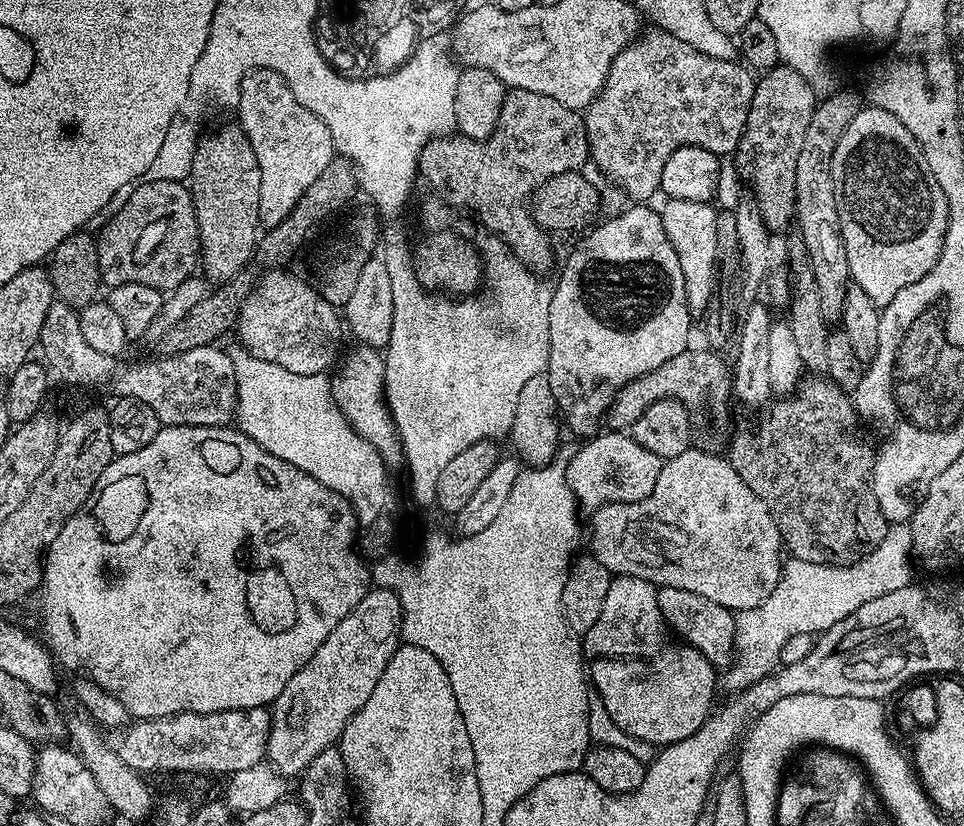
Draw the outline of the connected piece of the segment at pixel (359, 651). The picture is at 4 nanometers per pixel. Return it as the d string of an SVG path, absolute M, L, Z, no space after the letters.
M373 587L362 602L330 630L326 642L322 642L310 662L286 682L286 690L282 690L276 703L271 705L267 763L281 776L296 778L322 750L333 747L342 730L346 730L346 722L362 710L366 698L370 698L374 686L378 686L386 662L390 662L400 643L400 599L395 591Z

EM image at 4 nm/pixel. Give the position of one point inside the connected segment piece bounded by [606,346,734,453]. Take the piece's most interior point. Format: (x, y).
(700, 381)

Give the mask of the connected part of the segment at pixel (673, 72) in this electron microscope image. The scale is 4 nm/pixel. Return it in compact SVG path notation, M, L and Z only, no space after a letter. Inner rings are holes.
M652 26L649 32L648 29L641 31L621 50L618 58L614 58L602 90L583 113L589 157L600 168L601 177L609 176L621 193L629 192L636 202L651 201L648 199L660 192L662 166L666 166L674 150L682 146L702 146L702 150L710 150L721 158L727 157L727 152L728 155L735 153L746 126L746 114L750 114L756 81L757 77L743 63L710 58L693 48L682 47L674 34L659 26ZM680 64L692 68L692 76L696 79L688 96L688 116L680 105Z

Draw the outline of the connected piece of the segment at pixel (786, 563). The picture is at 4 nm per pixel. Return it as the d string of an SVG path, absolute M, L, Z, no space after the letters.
M905 521L889 523L882 542L867 553L860 561L849 565L834 565L802 562L801 559L789 557L783 561L783 570L778 585L771 591L771 596L750 610L738 612L735 617L735 653L732 663L723 671L722 686L735 694L742 692L751 685L757 684L762 678L779 667L780 656L786 642L797 634L817 635L849 617L859 606L864 606L871 599L882 598L891 591L900 590L913 581L912 576L912 527Z

